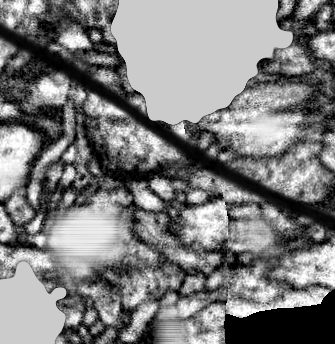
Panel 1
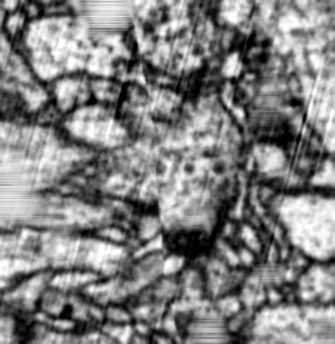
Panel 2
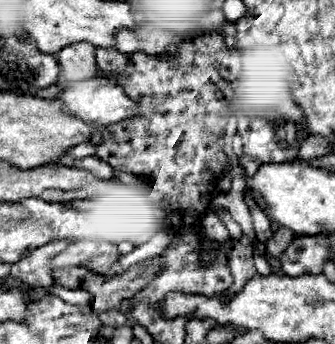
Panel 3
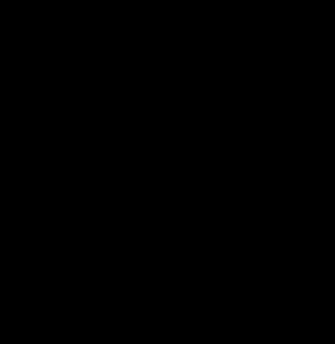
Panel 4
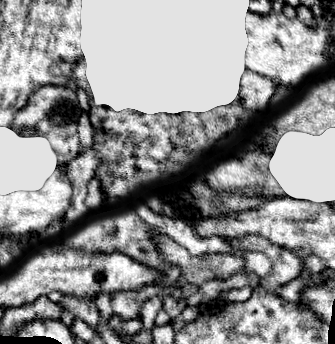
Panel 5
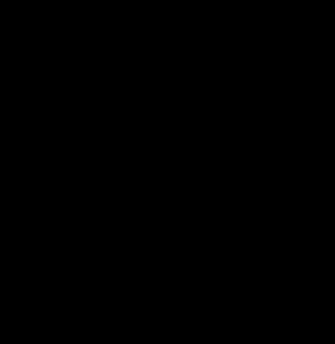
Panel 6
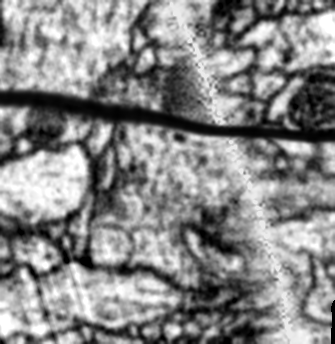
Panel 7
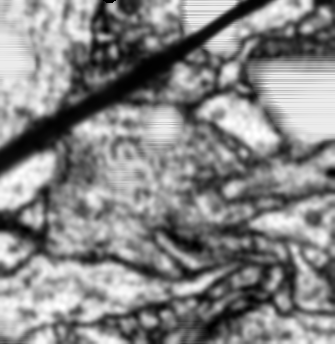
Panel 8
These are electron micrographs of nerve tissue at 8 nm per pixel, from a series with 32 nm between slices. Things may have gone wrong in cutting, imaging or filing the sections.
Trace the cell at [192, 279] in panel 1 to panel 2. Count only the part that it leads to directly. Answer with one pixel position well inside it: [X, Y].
[115, 313]

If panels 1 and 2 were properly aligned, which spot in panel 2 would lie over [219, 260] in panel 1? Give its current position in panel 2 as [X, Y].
[92, 291]

